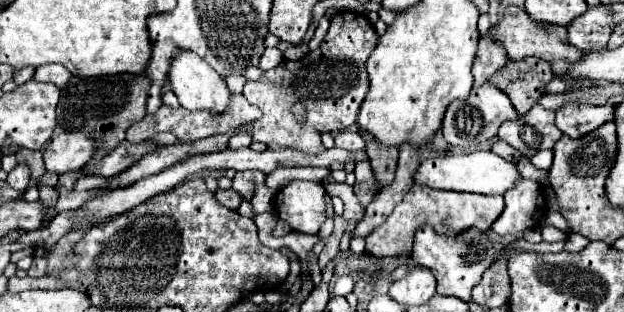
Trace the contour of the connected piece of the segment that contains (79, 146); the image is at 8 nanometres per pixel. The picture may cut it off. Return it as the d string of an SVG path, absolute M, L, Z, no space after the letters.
M81 131L57 135L45 147L45 153L43 153L45 167L47 171L53 171L57 175L67 171L77 171L93 157L97 147L99 147L99 141Z

